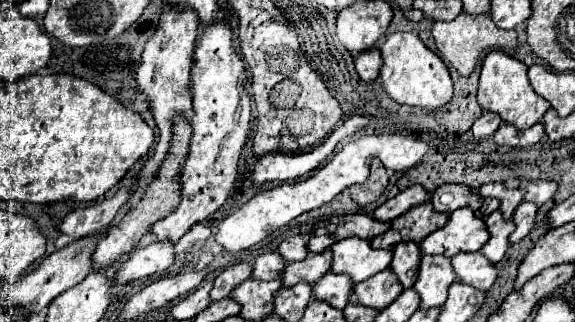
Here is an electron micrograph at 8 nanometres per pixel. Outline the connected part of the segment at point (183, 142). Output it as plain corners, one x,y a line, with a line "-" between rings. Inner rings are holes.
176,117
172,119
172,143
168,149
168,155
164,157
164,163
160,165
154,181
148,185
144,197
140,199
140,203
136,203
136,207
132,207
120,221
112,223
110,229
106,231
106,235
96,243
96,249
92,253
92,263
94,263
94,271
100,267
108,267
108,263
118,263
124,255
132,253
140,239
150,233
152,225
160,219
164,219
164,215
170,215
176,209
176,203
180,203
180,167
188,155
188,145
190,145
190,137
192,137
192,125
188,119
184,117

